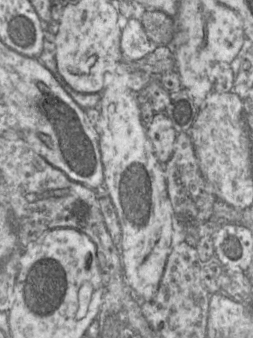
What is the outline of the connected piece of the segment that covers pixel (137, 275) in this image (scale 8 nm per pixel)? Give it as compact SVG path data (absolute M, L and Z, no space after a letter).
M133 17L121 30L122 61L117 65L115 73L109 76L109 81L100 94L98 106L100 116L95 129L99 136L99 151L104 176L103 185L109 193L121 229L119 250L123 276L127 286L135 296L140 301L148 301L158 291L168 255L172 250L174 216L167 193L164 165L156 158L152 144L147 137L146 128L141 120L137 95L128 87L128 64L149 54L153 50L153 43L148 38L141 21Z

